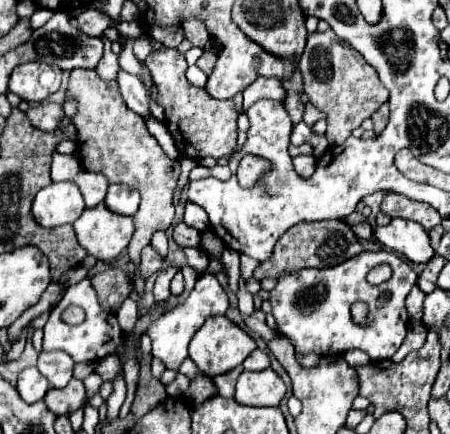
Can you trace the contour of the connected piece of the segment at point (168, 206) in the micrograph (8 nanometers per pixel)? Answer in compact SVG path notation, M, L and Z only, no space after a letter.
M74 69L70 75L68 97L78 99L78 113L72 119L78 129L78 149L80 149L80 163L86 171L102 173L108 177L110 183L126 183L140 191L142 205L140 211L134 215L136 231L128 245L128 255L134 267L134 287L142 297L146 293L144 279L140 275L140 251L150 243L154 231L168 229L174 221L174 205L172 195L180 177L180 161L168 159L158 141L146 129L142 117L132 113L118 93L116 81L104 81L96 75L94 69Z

